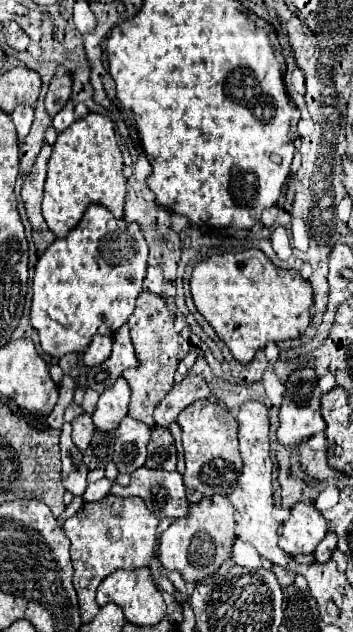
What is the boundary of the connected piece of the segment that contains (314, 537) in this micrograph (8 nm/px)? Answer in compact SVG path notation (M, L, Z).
M312 502L296 504L284 522L278 546L290 556L306 556L316 550L326 532L328 524Z

